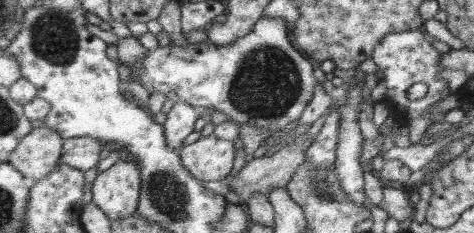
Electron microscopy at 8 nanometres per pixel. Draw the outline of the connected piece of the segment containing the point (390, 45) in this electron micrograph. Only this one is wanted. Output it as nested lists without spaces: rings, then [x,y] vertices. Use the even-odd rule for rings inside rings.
[[[418,29],[413,31],[404,31],[400,33],[389,33],[385,36],[379,44],[375,46],[372,53],[372,58],[379,70],[380,79],[386,79],[387,88],[386,97],[384,101],[389,103],[390,107],[399,105],[397,115],[405,115],[403,113],[409,113],[411,119],[427,118],[434,121],[434,124],[443,123],[446,113],[433,112],[433,114],[427,113],[427,109],[431,109],[431,105],[441,101],[447,95],[451,95],[452,91],[449,89],[448,83],[445,80],[439,80],[435,78],[441,71],[441,54],[436,51],[429,42],[424,39],[424,34]],[[415,83],[425,83],[428,87],[426,95],[417,100],[411,100],[407,96],[407,89]]]

